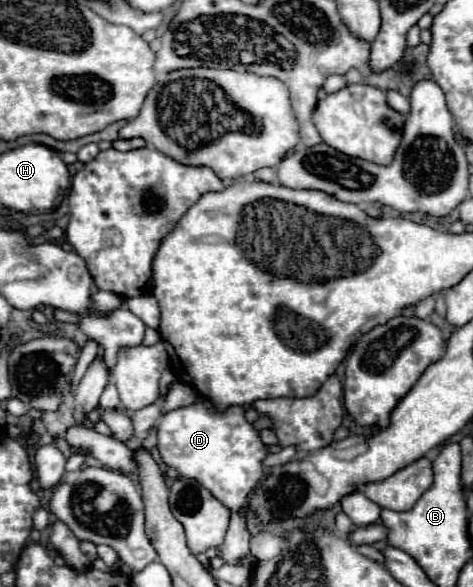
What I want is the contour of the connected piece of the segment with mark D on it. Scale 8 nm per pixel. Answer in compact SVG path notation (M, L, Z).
M197 395L197 401L165 413L157 425L157 449L167 467L177 469L185 479L199 481L231 511L229 529L221 547L227 563L239 565L245 557L245 567L253 569L257 559L249 553L247 521L241 515L241 507L247 503L247 495L263 477L263 459L269 455L267 445L261 441L259 431L245 419L243 407L227 407L211 411L205 405L205 397Z

